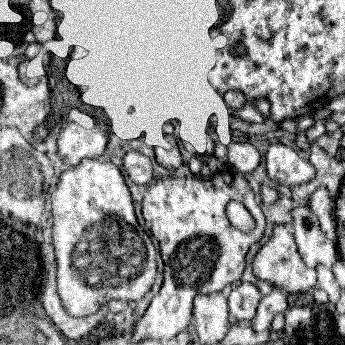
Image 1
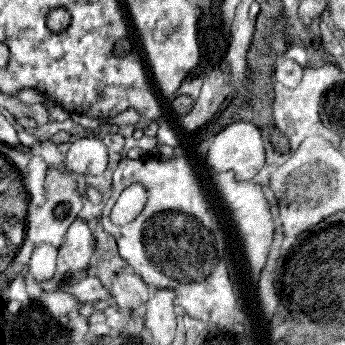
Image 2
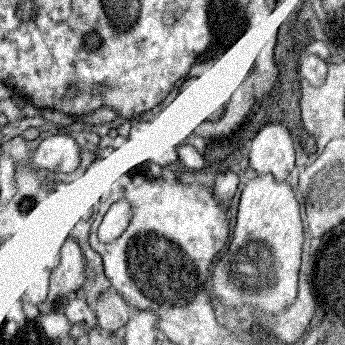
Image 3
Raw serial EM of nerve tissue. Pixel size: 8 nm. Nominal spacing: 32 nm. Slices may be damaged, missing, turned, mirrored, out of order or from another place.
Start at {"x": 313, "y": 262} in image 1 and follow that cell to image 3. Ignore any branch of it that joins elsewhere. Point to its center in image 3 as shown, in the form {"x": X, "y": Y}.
{"x": 13, "y": 221}

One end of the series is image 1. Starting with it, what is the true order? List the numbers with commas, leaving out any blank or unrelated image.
1, 3, 2

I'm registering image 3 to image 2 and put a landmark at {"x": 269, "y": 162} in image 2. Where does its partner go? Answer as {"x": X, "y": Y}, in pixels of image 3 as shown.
{"x": 298, "y": 164}

